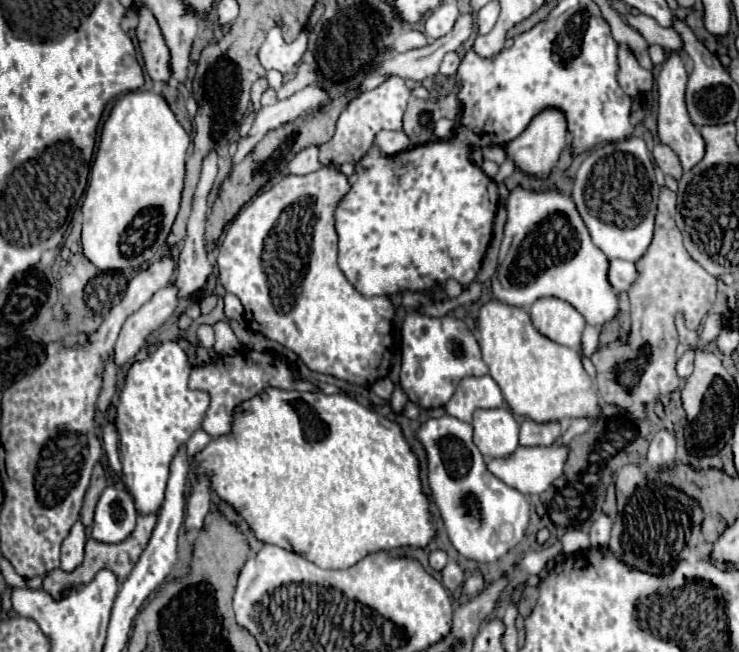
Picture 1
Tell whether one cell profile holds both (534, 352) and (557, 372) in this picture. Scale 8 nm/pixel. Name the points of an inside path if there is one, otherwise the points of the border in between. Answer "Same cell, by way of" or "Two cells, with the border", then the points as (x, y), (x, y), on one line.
Same cell, by way of (544, 362)

